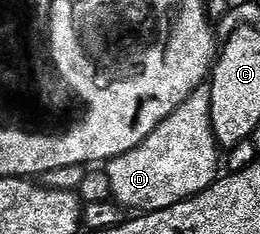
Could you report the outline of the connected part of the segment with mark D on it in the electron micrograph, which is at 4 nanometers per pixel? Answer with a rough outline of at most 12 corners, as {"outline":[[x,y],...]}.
{"outline":[[211,91],[104,166],[112,200],[163,211],[218,180]]}

